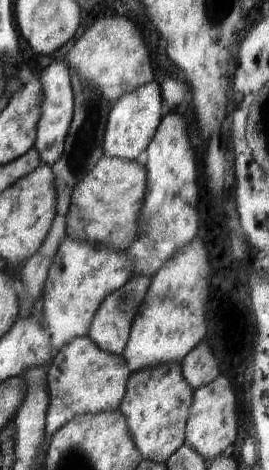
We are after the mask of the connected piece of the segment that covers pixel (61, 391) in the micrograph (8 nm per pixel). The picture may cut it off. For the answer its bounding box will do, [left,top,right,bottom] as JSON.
[46,336,131,441]

